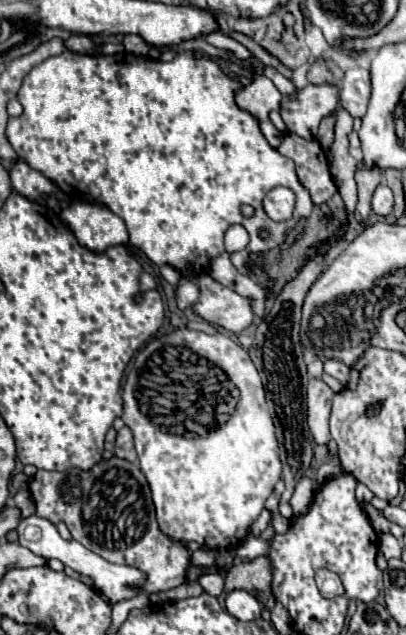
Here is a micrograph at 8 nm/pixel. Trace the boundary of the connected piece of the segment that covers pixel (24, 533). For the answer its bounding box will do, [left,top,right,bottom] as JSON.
[18,515,146,603]

